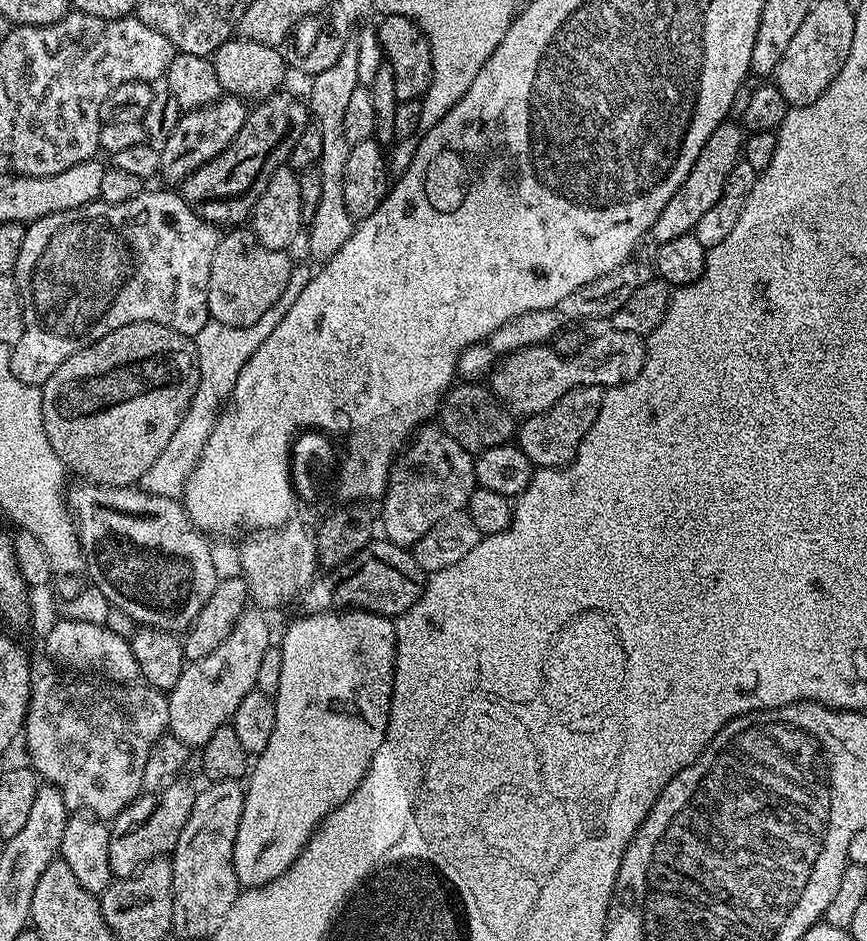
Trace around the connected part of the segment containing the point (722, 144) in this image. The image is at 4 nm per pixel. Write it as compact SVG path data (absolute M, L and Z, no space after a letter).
M725 120L716 127L714 134L710 134L710 138L706 138L706 146L702 146L690 174L686 174L682 186L678 186L674 198L662 206L662 214L658 214L650 233L657 245L695 233L699 220L709 212L710 206L714 206L714 202L718 202L718 198L722 198L726 178L730 178L730 170L734 170L736 163L742 159L746 139L745 129L737 121L736 125L734 120Z

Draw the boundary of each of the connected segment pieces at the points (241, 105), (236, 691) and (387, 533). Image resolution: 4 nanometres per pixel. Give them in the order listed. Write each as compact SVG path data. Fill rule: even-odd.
M227 94L221 95L219 100L207 104L205 108L185 111L180 117L178 126L174 126L174 134L170 134L170 138L162 142L160 176L172 183L169 185L179 185L190 174L194 174L194 170L214 159L219 152L225 152L238 134L238 130L242 130L249 111L249 105L239 96Z
M244 610L237 620L237 624L230 631L230 636L206 658L185 663L182 670L182 678L178 678L178 686L167 693L168 709L168 732L174 737L187 744L189 749L199 749L210 738L214 738L214 730L225 727L231 721L234 710L238 710L242 698L254 691L258 678L258 666L268 648L273 647L272 632L268 629L268 620L263 611Z
M429 422L416 429L411 440L405 443L392 466L388 488L384 491L378 520L384 523L383 535L392 544L411 546L455 512L468 507L468 499L477 488L476 462L473 453L467 452L443 428Z

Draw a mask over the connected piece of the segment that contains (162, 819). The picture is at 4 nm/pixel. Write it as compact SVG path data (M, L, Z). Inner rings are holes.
M177 778L161 792L141 794L129 808L116 815L116 819L110 824L110 870L115 879L121 880L132 876L150 861L167 857L171 853L186 826L186 818L190 818L190 810L194 810L194 798L197 791L197 785L187 784L184 778Z

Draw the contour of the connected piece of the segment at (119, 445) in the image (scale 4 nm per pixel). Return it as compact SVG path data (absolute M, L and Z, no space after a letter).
M134 322L130 326L122 326L106 338L78 350L54 374L50 374L48 381L42 386L42 414L46 426L46 438L50 438L50 446L54 446L54 454L64 463L69 473L77 472L79 479L93 484L105 484L108 488L126 488L139 485L142 474L158 462L163 448L170 442L174 430L178 430L178 422L186 414L190 402L194 398L194 390L198 390L198 358L196 357L196 342L193 337L178 334L178 330L170 330L170 326L162 326L158 322Z

